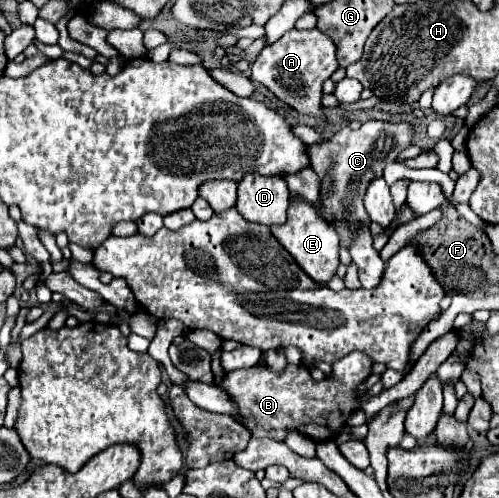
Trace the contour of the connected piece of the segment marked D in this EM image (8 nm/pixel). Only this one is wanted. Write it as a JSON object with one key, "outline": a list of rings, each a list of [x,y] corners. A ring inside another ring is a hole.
{"outline":[[[247,172],[237,188],[237,212],[249,220],[265,226],[283,224],[289,206],[289,188],[281,176],[261,176]]]}

